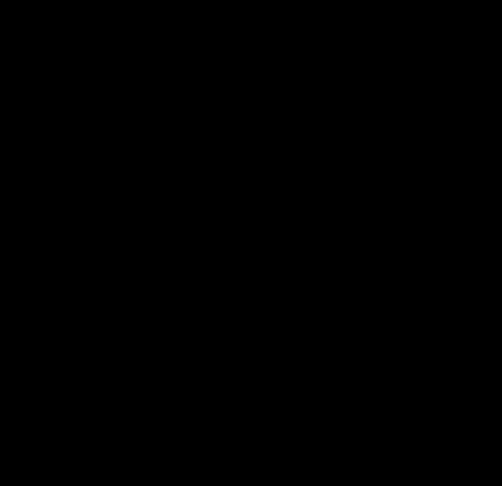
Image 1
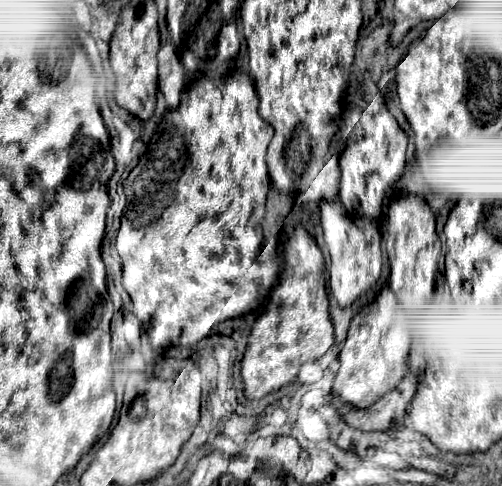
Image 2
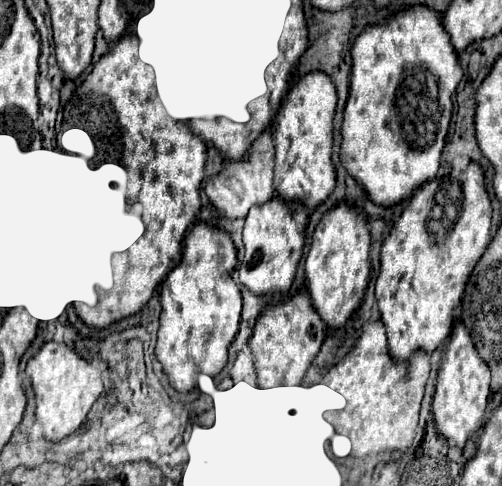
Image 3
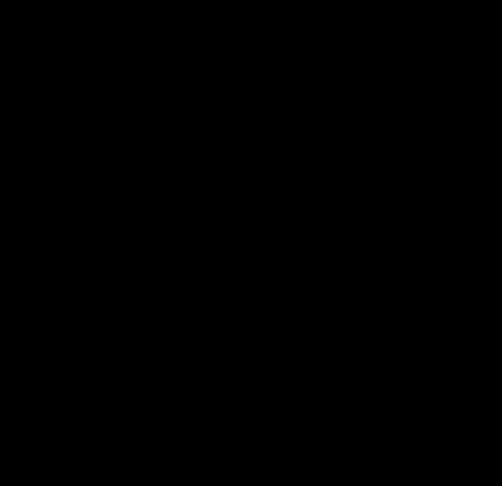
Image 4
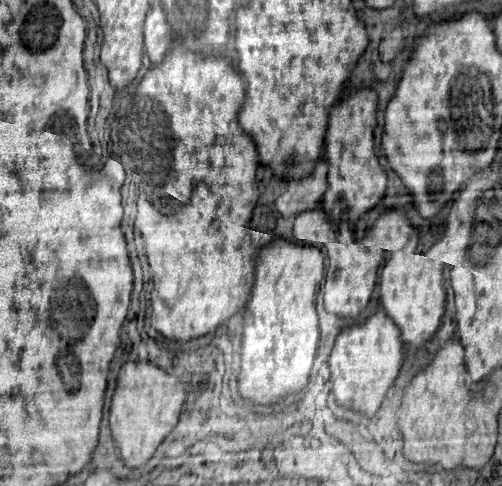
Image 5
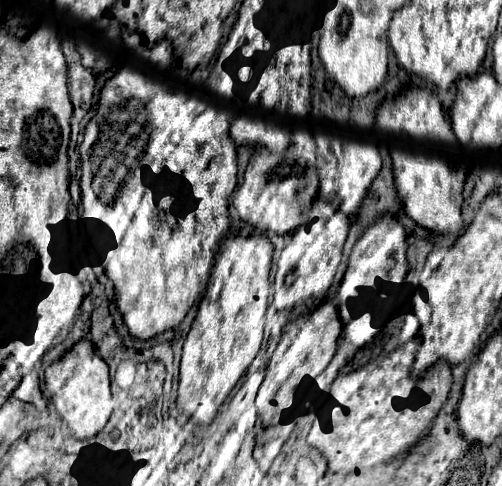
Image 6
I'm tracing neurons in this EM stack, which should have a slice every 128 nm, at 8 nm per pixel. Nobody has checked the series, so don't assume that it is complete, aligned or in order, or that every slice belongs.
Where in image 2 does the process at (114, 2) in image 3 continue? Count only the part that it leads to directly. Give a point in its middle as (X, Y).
(172, 75)

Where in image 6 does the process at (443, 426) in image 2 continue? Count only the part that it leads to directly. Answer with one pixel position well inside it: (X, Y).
(377, 411)

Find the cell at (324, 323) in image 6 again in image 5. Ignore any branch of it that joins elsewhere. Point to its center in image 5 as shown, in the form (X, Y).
(366, 358)

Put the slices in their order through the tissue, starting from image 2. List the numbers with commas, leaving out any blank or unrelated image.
2, 5, 3, 6

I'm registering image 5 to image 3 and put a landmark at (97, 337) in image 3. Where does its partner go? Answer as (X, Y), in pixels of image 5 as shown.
(175, 348)

